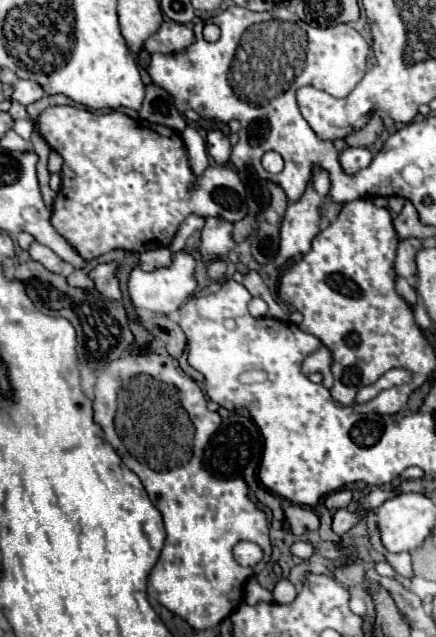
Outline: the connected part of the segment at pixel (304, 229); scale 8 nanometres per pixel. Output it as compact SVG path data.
M315 169L313 181L307 187L305 195L297 203L291 203L285 211L279 229L279 251L275 257L277 267L283 267L293 255L307 253L311 249L311 241L319 233L319 205L325 201L327 191L327 173Z

